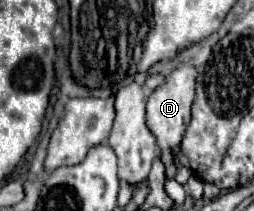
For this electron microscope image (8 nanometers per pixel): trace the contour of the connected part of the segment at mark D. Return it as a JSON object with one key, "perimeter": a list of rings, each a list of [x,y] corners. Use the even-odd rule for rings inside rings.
{"perimeter":[[[180,66],[166,78],[164,86],[156,88],[150,94],[146,104],[146,124],[160,148],[160,160],[166,166],[168,180],[176,178],[176,170],[178,170],[176,160],[180,158],[180,142],[186,134],[186,126],[190,120],[190,106],[194,100],[194,82],[196,82],[196,70],[192,66]]]}

